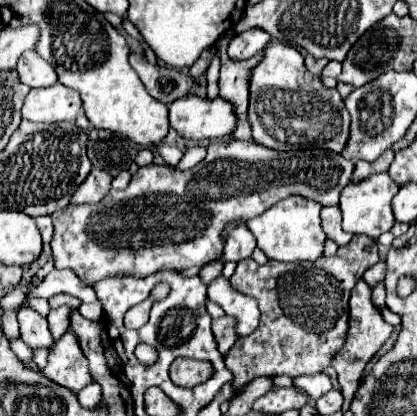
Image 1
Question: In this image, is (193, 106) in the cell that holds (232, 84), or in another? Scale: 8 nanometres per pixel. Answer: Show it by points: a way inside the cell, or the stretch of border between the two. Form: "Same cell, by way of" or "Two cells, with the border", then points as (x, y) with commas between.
Two cells, with the border (220, 95), (223, 95), (225, 99), (233, 103), (239, 118), (239, 126), (234, 132), (233, 137)

